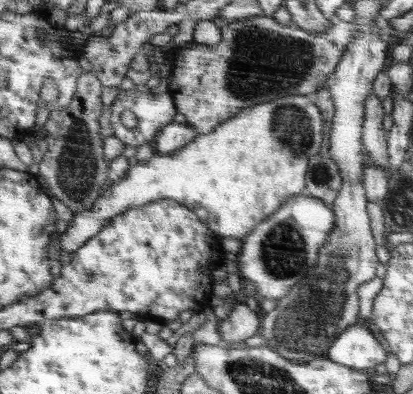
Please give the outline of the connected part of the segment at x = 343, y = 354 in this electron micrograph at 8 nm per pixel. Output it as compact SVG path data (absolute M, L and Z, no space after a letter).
M365 324L354 325L341 332L330 347L329 354L329 360L358 371L374 369L379 364L389 364L391 361L390 355Z

